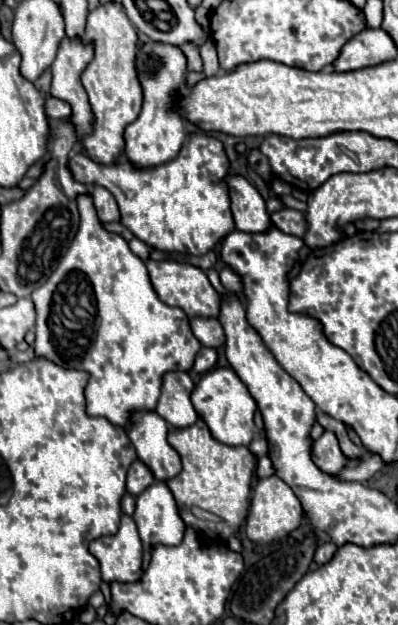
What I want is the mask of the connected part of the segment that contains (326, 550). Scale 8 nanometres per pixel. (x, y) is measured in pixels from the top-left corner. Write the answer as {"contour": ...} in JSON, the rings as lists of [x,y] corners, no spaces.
{"contour":[[[332,541],[318,545],[318,549],[316,549],[316,553],[314,553],[314,561],[316,561],[318,565],[328,563],[328,561],[332,559],[332,555],[336,553],[336,549],[338,549],[338,547],[336,547],[336,543],[332,543]]]}

